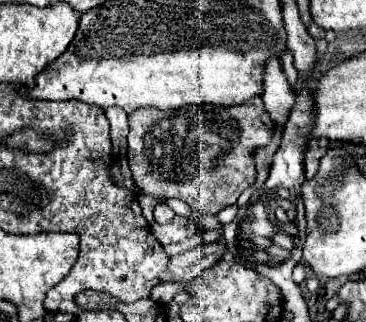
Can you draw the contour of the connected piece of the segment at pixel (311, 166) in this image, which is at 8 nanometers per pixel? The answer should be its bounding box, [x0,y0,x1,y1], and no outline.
[306,138,330,180]

